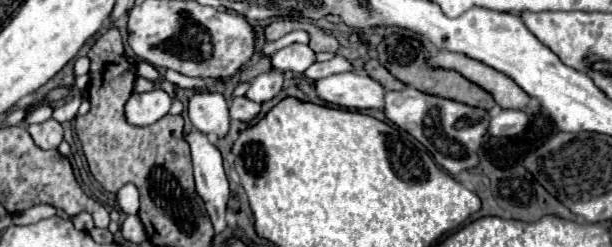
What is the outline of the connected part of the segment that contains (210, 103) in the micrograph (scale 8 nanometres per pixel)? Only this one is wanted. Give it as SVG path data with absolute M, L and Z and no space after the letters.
M197 92L189 100L189 118L201 134L223 138L229 132L229 106L219 92Z

